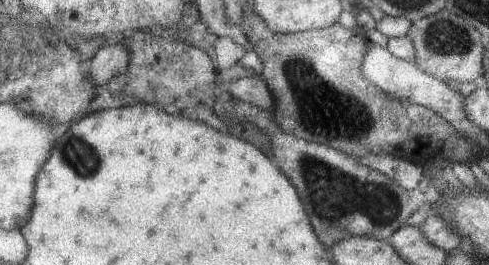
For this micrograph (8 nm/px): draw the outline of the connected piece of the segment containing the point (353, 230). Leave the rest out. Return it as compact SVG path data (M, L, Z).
M265 123L265 126L270 134L271 150L274 155L273 162L276 169L286 175L290 185L300 195L306 217L308 217L318 241L324 247L330 247L330 245L352 236L366 236L387 242L393 232L406 225L406 219L417 209L415 203L407 198L408 191L393 183L386 176L359 165L355 158L345 156L329 147L285 134L270 126L269 123Z

